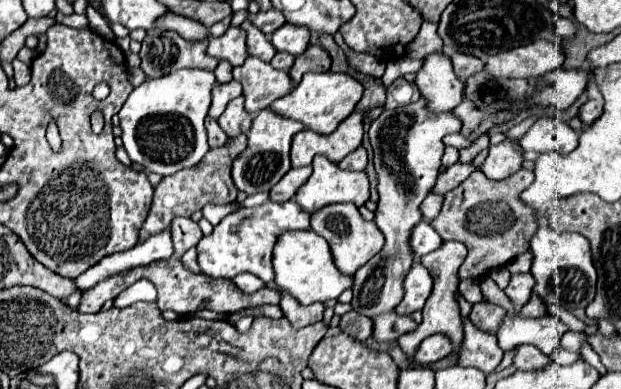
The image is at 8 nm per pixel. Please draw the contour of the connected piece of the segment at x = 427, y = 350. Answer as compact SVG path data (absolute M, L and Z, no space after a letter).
M432 334L420 344L414 360L420 364L432 364L432 362L438 362L438 360L450 356L452 352L454 352L454 348L446 334Z

